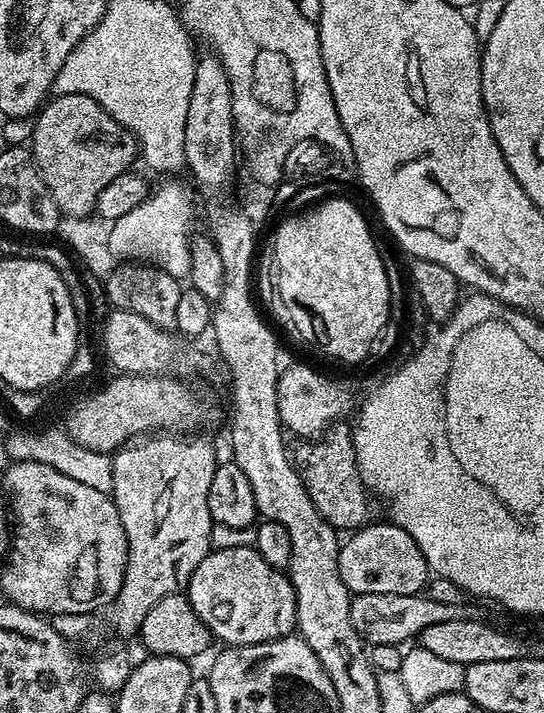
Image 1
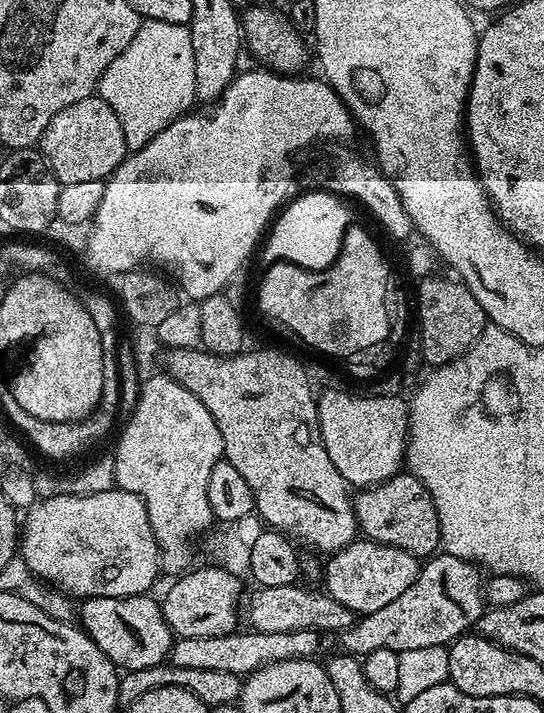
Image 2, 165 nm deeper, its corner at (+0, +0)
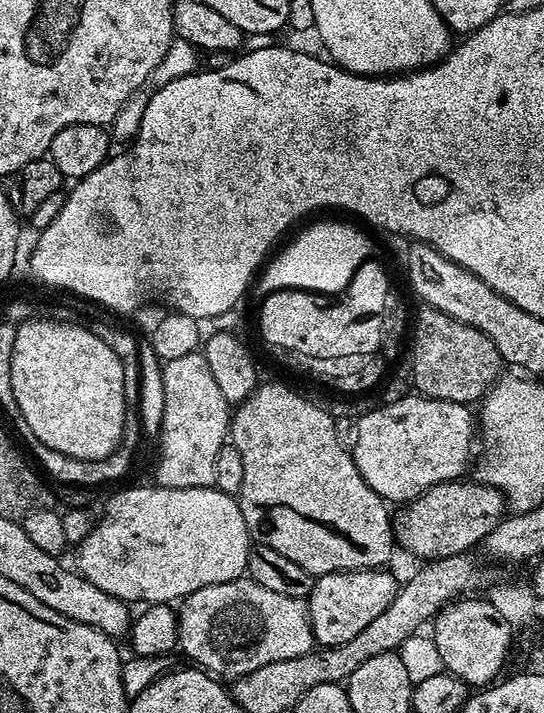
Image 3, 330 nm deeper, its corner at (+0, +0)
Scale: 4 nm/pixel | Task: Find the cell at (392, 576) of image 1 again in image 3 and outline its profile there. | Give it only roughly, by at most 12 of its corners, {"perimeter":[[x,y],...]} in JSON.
{"perimeter":[[384,568],[317,576],[306,598],[317,645],[350,642],[390,602]]}

